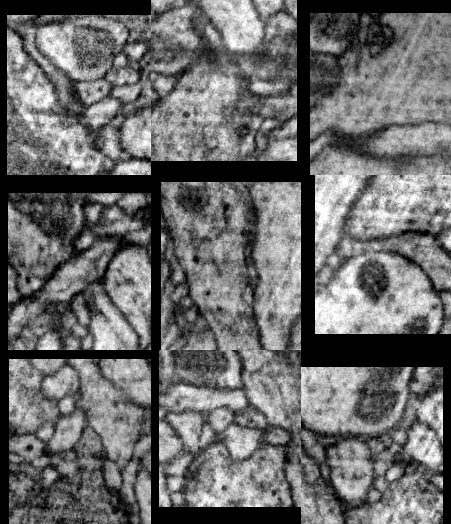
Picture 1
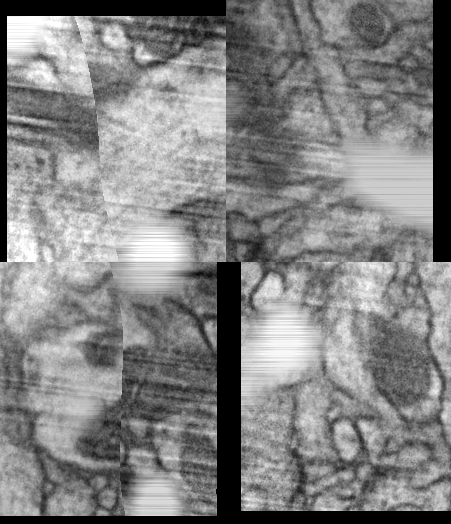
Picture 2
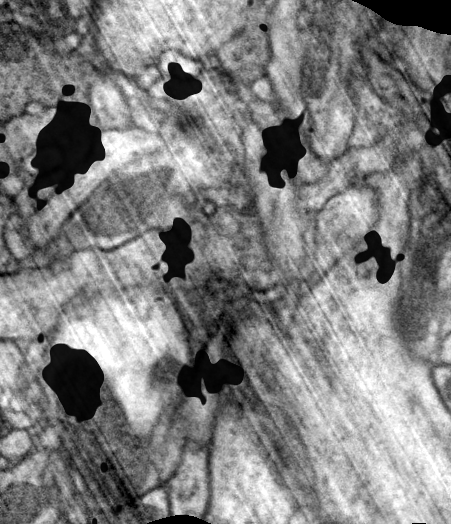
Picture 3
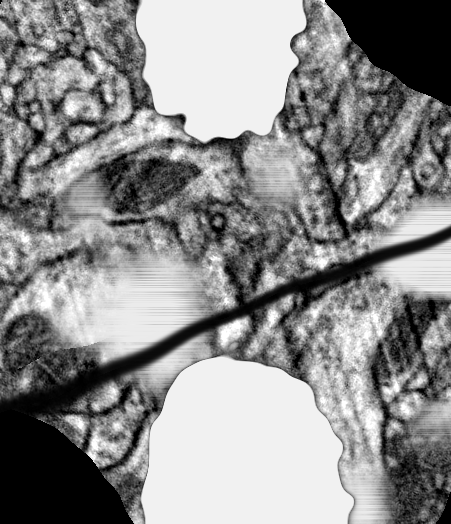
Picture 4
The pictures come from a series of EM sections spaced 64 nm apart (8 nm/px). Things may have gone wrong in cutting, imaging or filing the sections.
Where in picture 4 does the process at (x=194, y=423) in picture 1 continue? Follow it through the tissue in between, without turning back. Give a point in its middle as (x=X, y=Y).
(x=76, y=132)

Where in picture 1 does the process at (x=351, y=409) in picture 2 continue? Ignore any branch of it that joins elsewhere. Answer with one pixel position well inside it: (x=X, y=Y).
(x=183, y=398)

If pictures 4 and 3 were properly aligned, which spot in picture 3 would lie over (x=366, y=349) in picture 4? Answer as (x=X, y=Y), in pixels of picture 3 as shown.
(x=387, y=314)

